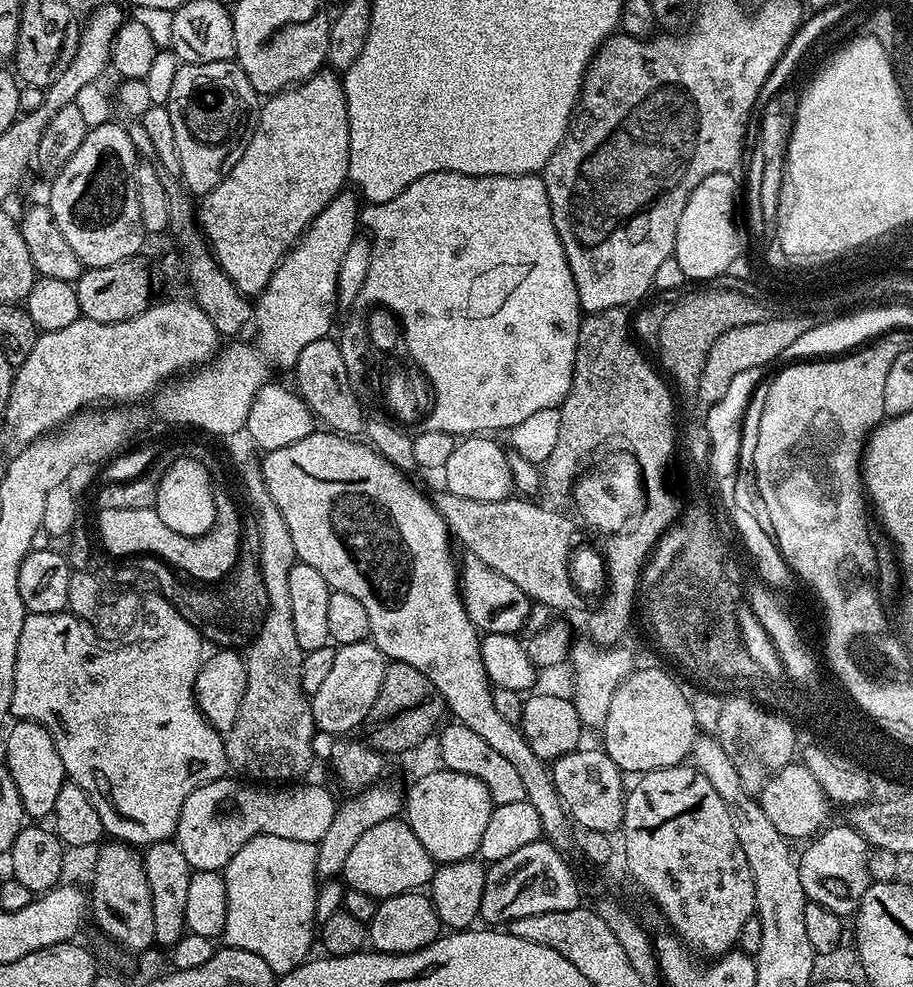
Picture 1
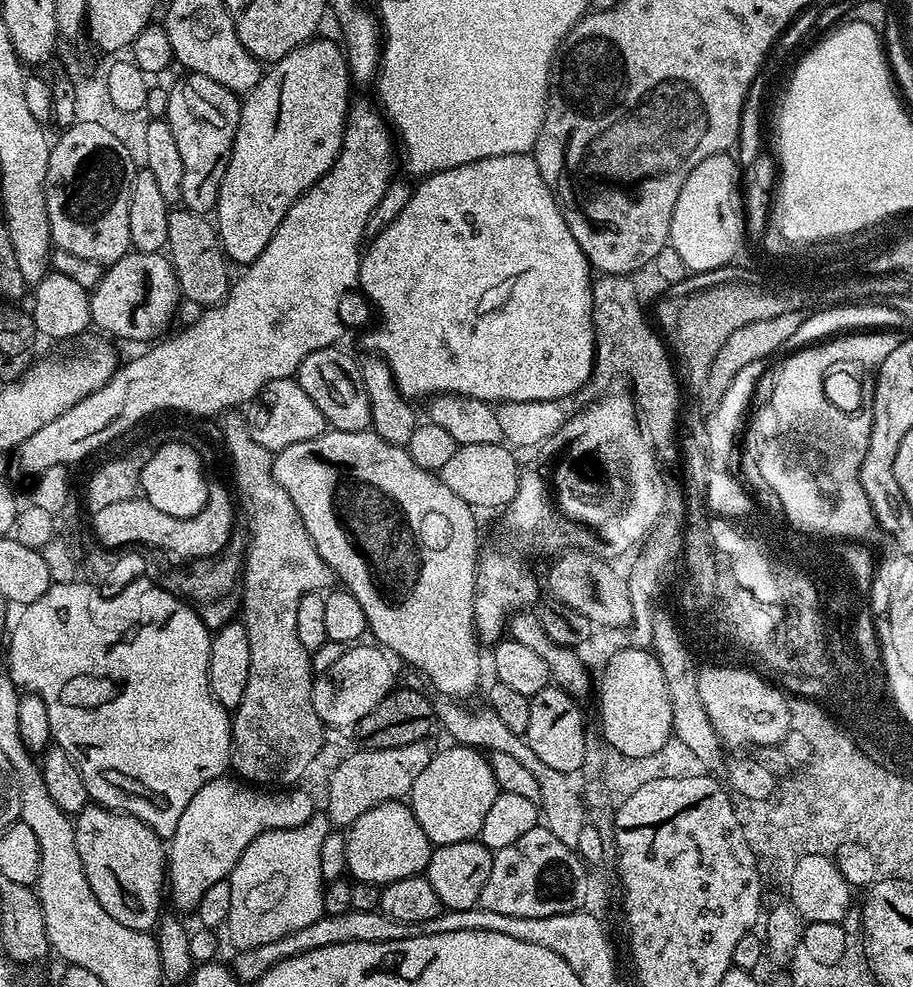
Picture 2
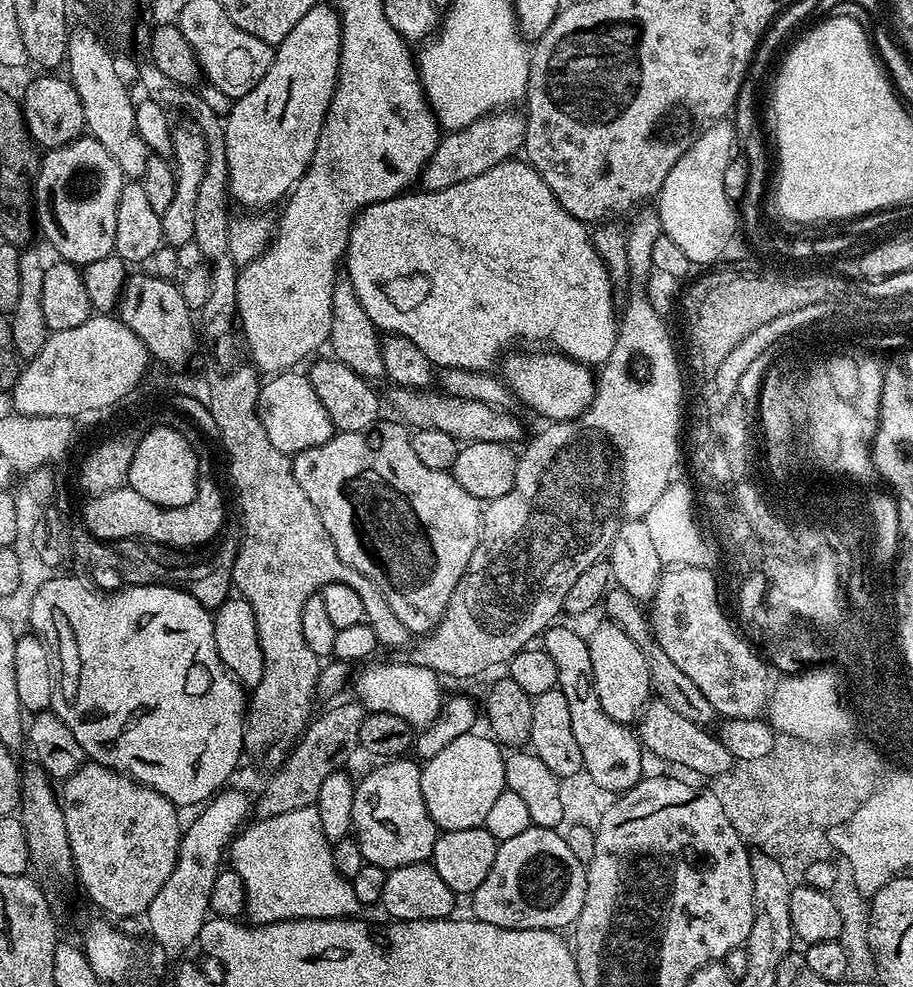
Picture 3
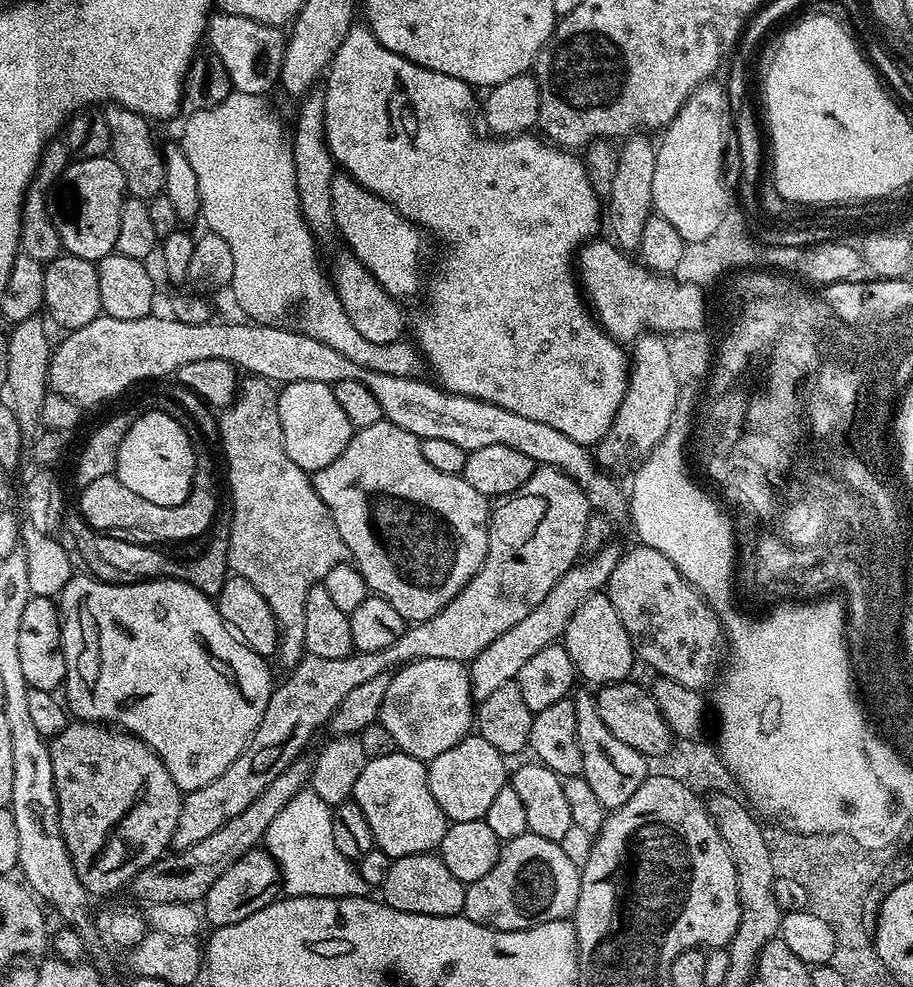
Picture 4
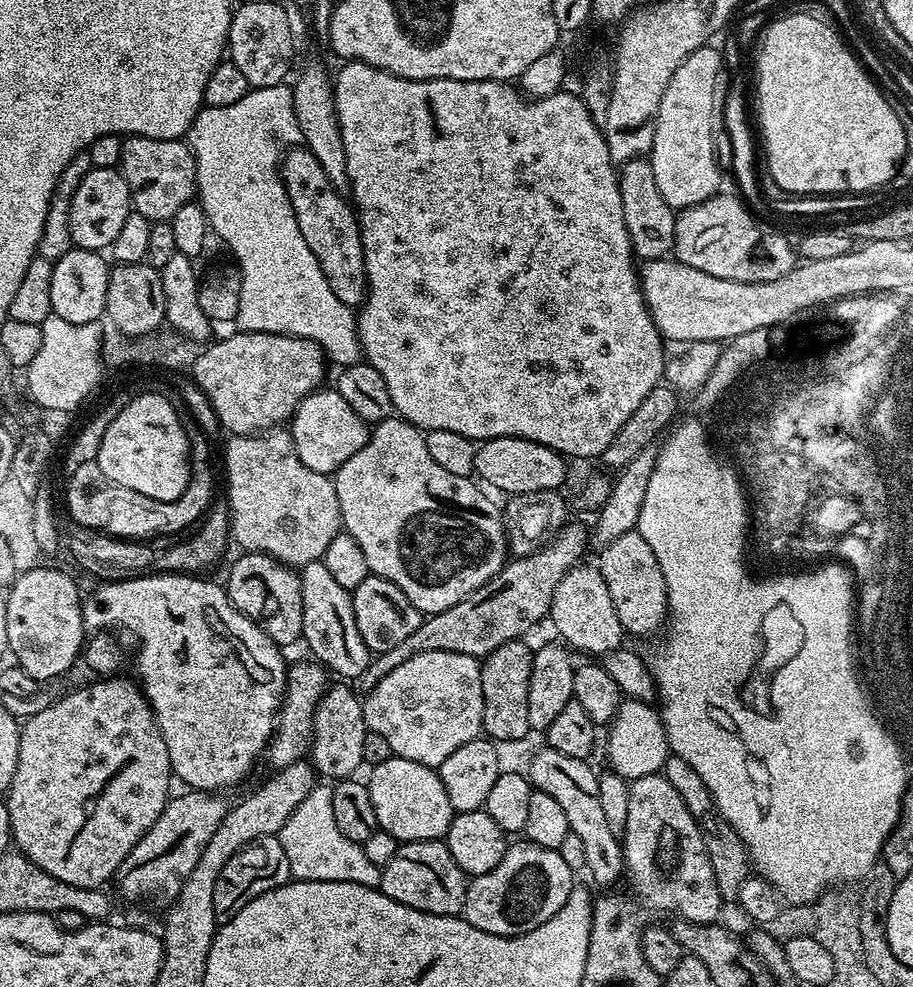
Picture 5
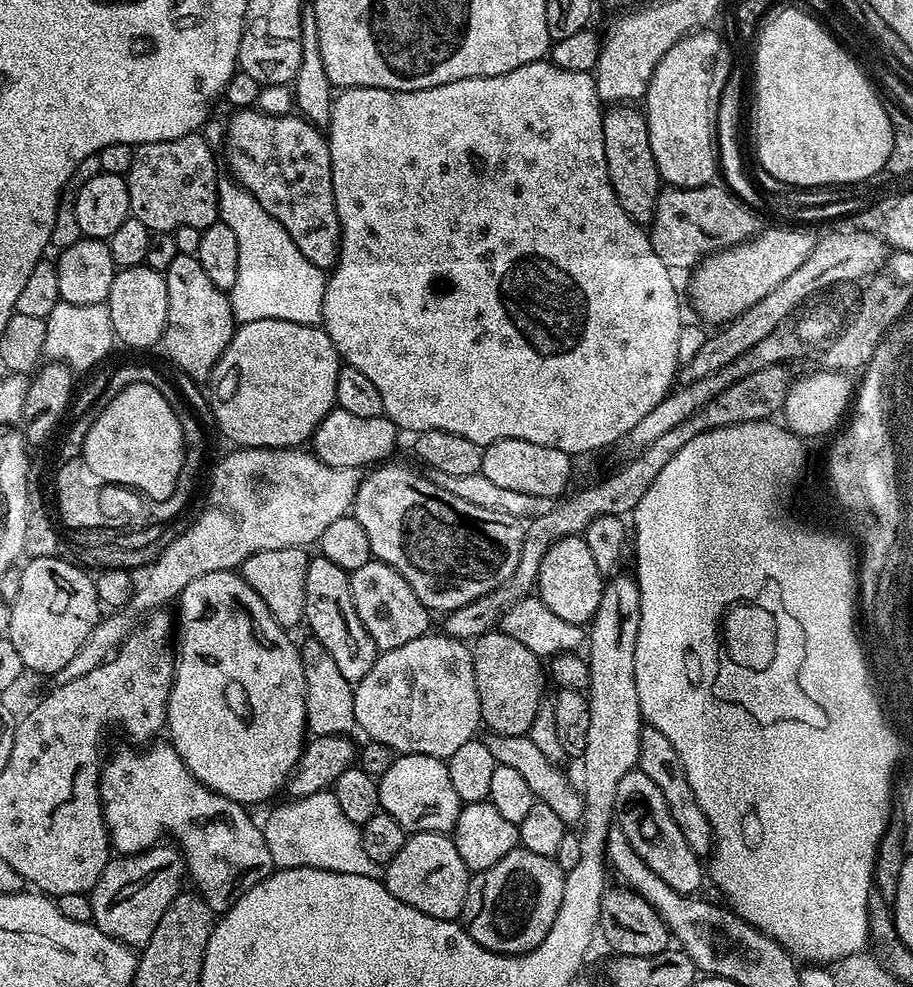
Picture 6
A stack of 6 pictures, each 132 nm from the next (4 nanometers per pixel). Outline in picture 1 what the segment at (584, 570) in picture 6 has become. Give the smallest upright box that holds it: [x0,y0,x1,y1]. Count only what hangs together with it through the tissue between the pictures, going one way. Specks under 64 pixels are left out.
[602,667,698,774]

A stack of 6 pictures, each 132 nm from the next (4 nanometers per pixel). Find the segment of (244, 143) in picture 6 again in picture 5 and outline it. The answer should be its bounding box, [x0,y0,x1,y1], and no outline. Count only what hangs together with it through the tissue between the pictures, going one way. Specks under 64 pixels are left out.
[280,146,368,308]

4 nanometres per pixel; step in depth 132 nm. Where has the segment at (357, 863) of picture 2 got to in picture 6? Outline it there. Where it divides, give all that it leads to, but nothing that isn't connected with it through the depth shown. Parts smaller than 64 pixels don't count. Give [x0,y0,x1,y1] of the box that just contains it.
[379,754,462,833]

